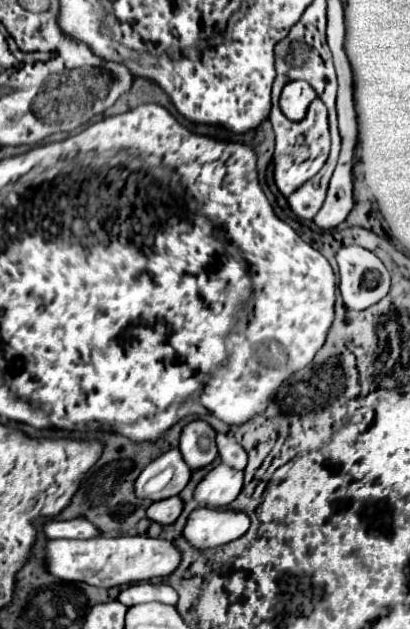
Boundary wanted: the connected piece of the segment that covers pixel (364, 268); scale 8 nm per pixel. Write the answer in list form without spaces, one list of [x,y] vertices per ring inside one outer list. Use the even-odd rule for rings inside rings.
[[[347,245],[347,247],[341,247],[335,257],[337,257],[335,267],[331,266],[337,278],[339,277],[339,289],[341,289],[341,296],[339,292],[337,294],[335,313],[337,313],[337,301],[341,299],[342,303],[341,297],[345,301],[347,309],[363,311],[363,309],[369,309],[375,303],[379,303],[389,293],[389,271],[381,263],[381,259],[375,257],[371,251],[357,247],[357,245]],[[337,263],[339,263],[339,268]]]

